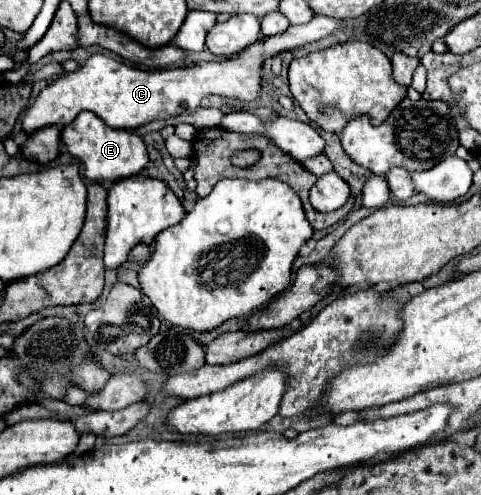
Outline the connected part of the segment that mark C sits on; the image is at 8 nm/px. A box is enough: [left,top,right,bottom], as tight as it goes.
[23,16,341,132]

